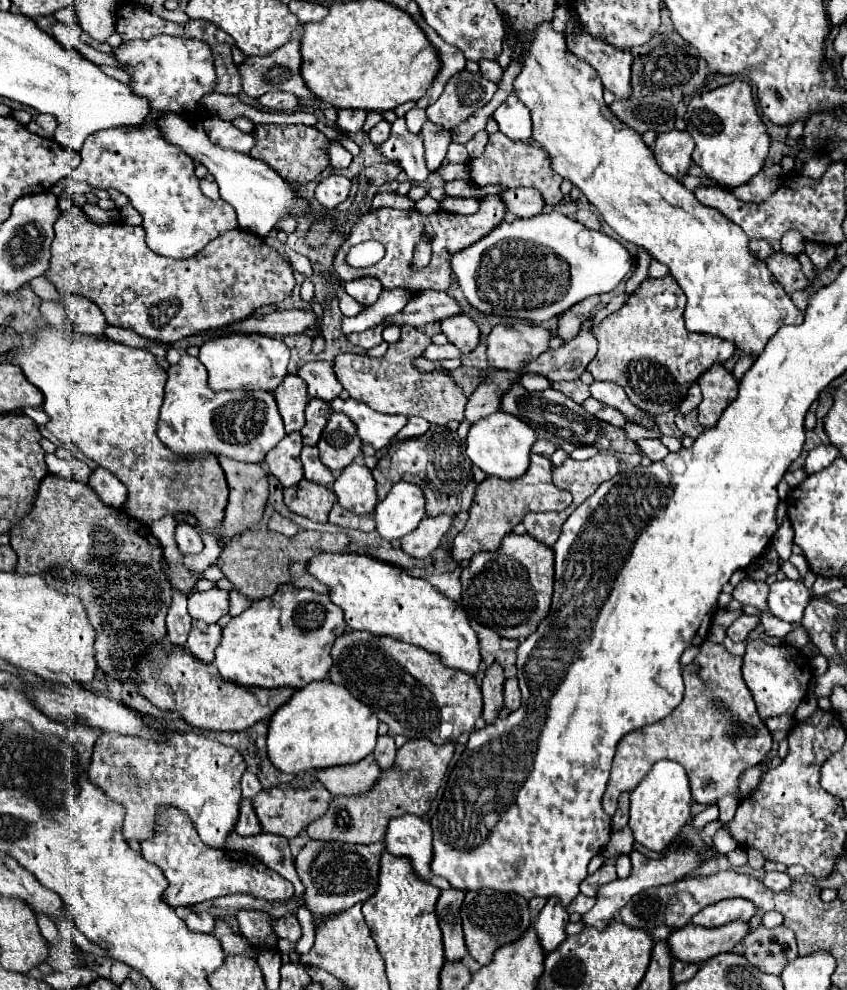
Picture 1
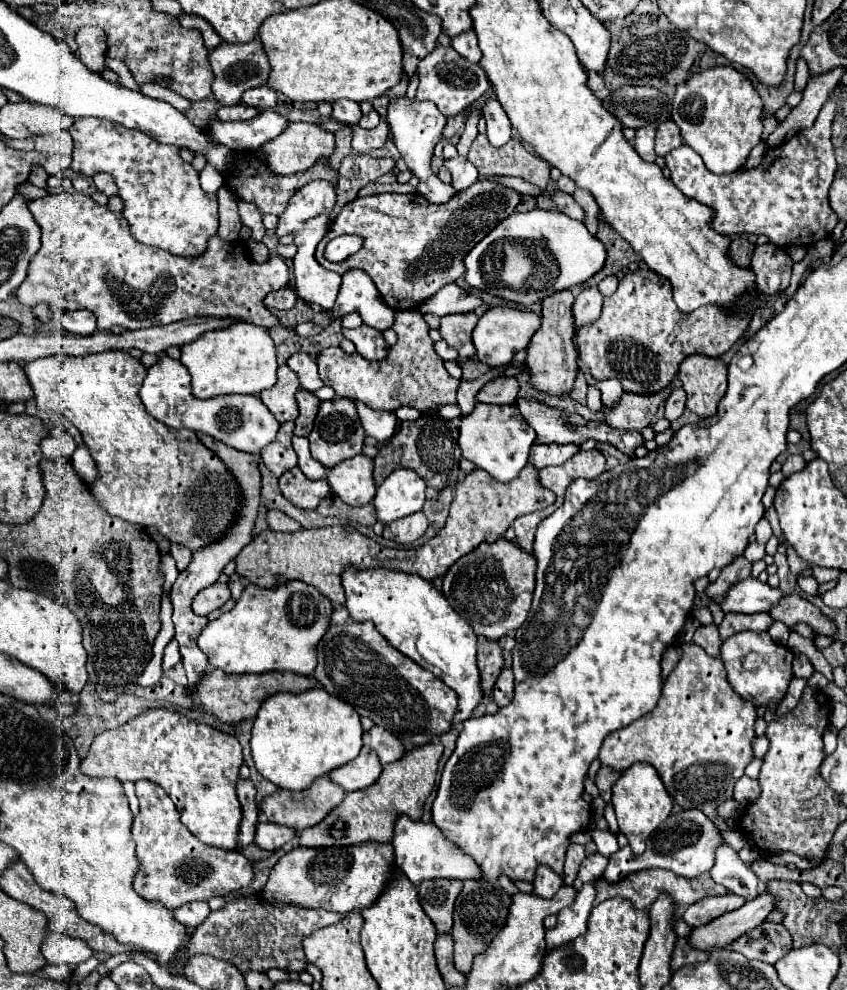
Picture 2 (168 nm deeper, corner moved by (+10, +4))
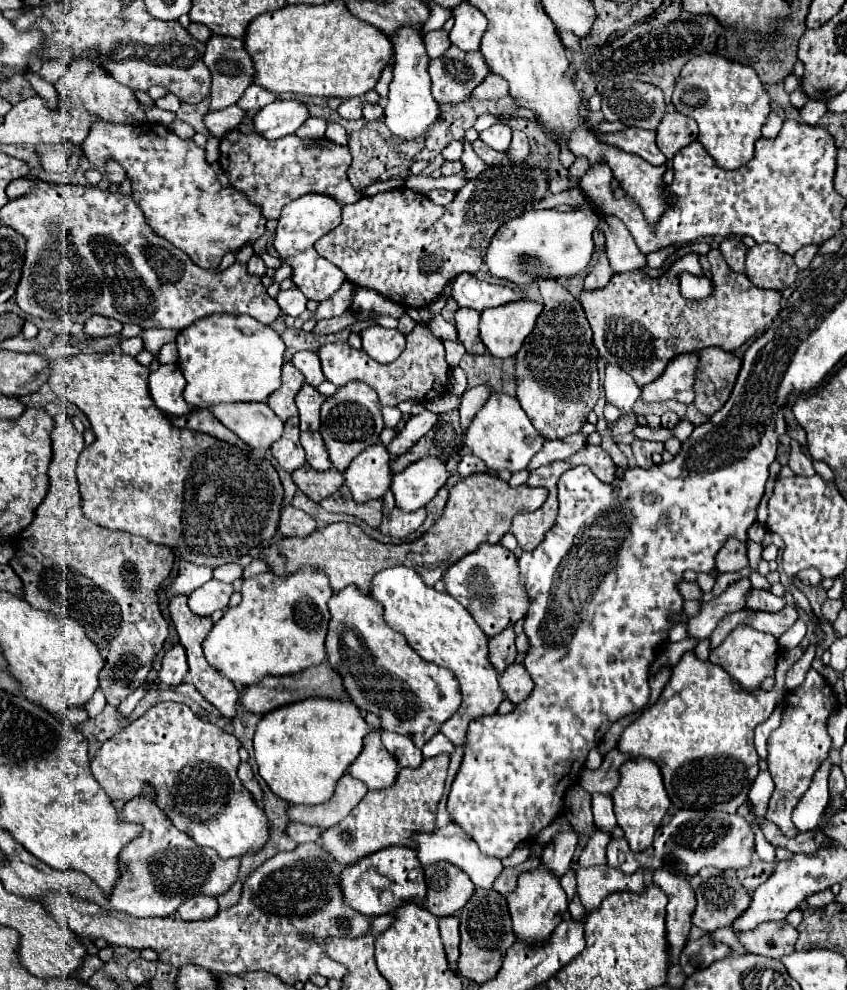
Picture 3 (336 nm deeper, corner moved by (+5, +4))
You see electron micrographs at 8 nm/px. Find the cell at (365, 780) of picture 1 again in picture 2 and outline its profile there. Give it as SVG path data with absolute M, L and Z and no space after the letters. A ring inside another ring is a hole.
M363 747L357 759L349 761L345 767L337 767L337 771L329 773L329 779L333 779L333 783L343 787L345 791L359 791L373 785L379 775L381 763L377 755L369 747Z

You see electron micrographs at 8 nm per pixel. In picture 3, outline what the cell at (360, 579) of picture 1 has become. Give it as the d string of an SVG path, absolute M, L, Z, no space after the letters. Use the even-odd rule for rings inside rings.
M390 567L380 571L372 581L372 597L384 605L386 623L406 635L412 649L430 663L452 669L458 679L462 703L458 711L444 721L442 733L454 743L466 745L468 723L480 715L492 715L506 699L498 683L498 671L488 659L488 637L482 633L474 617L446 591L426 587L410 567Z

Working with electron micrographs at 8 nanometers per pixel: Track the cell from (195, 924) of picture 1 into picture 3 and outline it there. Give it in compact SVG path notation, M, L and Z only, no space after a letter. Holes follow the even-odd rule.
M196 895L192 899L186 899L178 907L178 915L184 921L210 919L216 913L218 913L218 903L216 903L216 897L210 897L210 895Z

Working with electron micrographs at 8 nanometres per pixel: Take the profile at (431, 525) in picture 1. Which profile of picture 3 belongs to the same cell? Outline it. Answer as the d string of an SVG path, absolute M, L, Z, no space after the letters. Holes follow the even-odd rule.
M394 507L384 519L382 519L382 525L380 525L380 531L384 535L390 535L390 537L398 537L398 539L406 539L412 531L416 531L426 519L426 509L418 509L414 513L406 513L398 507Z

